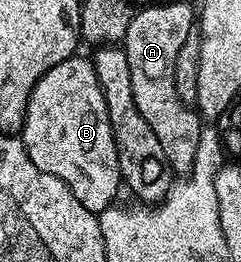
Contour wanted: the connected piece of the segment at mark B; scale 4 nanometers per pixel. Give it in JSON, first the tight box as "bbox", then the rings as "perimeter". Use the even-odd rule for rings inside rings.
{"bbox":[19,55,122,214],"perimeter":[[[74,55],[63,63],[51,67],[35,83],[25,123],[19,130],[27,155],[39,171],[47,171],[63,183],[87,207],[87,211],[100,214],[110,208],[122,188],[117,148],[107,113],[107,103],[95,75],[95,67],[88,56]]]}

